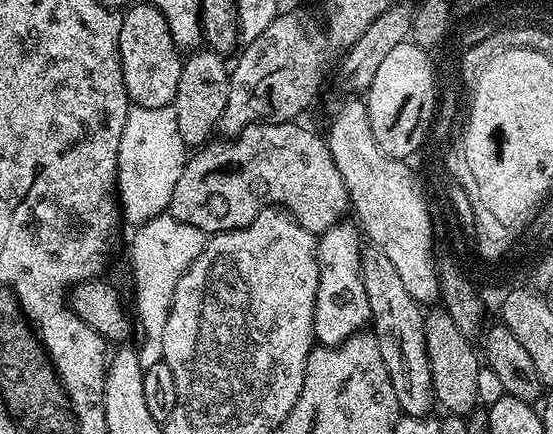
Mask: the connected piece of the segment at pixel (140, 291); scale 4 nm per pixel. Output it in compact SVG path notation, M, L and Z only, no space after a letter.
M169 215L148 219L148 223L137 226L133 233L134 238L130 241L130 271L134 275L134 305L138 308L138 321L146 332L142 337L142 345L137 346L140 367L144 370L163 361L164 323L168 323L168 311L176 283L180 283L180 275L192 267L196 255L204 251L208 235L200 227L180 223Z

